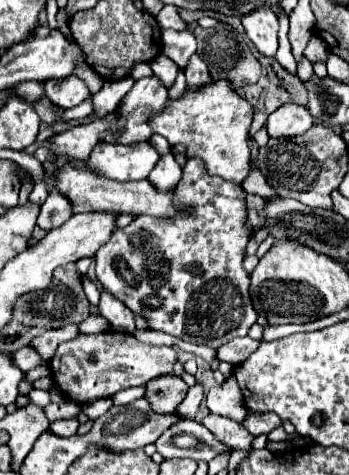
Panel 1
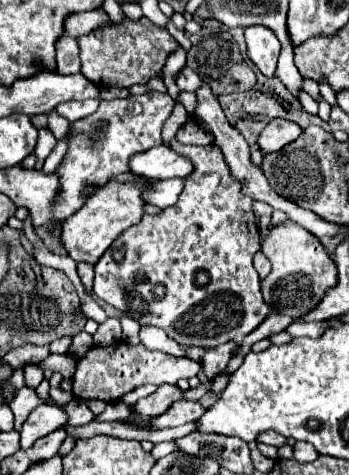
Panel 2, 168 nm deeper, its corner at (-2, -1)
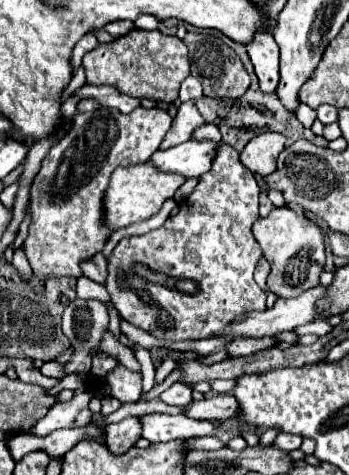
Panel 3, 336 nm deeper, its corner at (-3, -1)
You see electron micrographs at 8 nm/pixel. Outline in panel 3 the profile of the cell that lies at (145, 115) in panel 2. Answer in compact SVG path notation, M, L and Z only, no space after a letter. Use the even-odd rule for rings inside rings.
M98 107L90 113L78 113L72 121L72 129L48 151L48 155L42 161L42 167L38 175L34 177L32 189L30 189L30 229L28 237L24 241L24 253L28 257L28 263L36 277L82 277L80 263L92 259L96 253L100 253L110 239L112 231L106 227L104 219L104 195L108 189L110 175L116 167L134 165L140 161L148 161L152 153L160 147L160 141L164 139L168 125L172 123L172 117L168 111L162 109L136 109L136 113L124 115L116 109Z

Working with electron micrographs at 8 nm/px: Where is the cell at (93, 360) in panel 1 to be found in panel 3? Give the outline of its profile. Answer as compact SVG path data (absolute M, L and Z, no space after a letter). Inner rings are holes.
M120 365L114 373L106 377L112 385L112 397L120 403L138 403L142 393L142 373L132 373Z

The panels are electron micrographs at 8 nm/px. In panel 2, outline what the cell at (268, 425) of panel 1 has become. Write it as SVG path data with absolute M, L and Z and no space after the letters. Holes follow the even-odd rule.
M263 431L263 433L259 433L257 441L259 441L259 443L267 443L267 445L275 445L275 447L285 445L285 437L281 437L281 435L275 433L275 431Z

